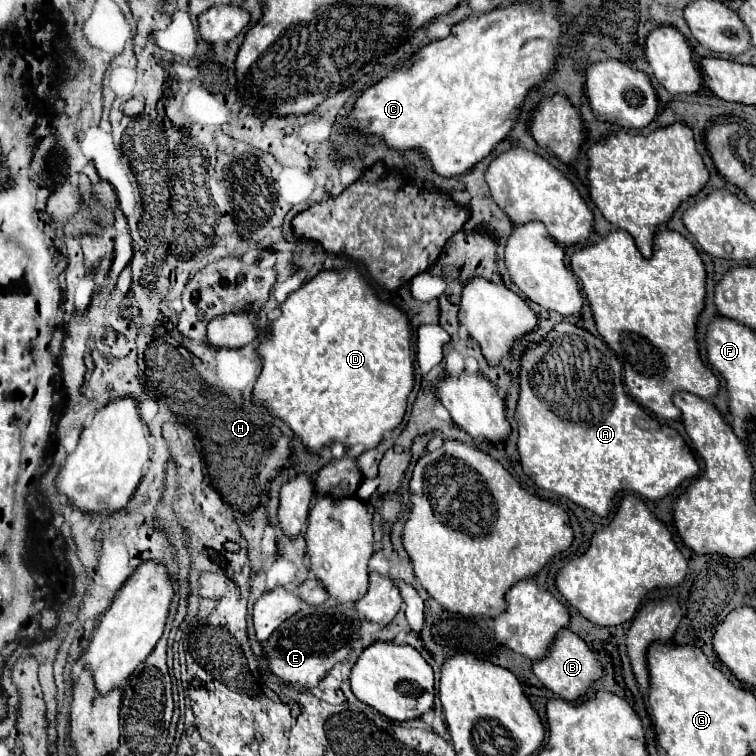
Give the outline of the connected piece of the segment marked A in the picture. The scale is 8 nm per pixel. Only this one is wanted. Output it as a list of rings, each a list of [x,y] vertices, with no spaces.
[[[568,322],[554,324],[554,328],[548,332],[548,340],[542,340],[542,342],[536,342],[534,346],[524,348],[524,352],[520,354],[520,394],[518,394],[518,406],[514,412],[514,420],[518,424],[518,444],[516,446],[518,446],[518,456],[520,456],[524,474],[528,474],[538,488],[564,496],[564,498],[572,500],[574,504],[596,512],[598,516],[606,516],[610,512],[612,500],[620,492],[634,492],[644,498],[650,498],[650,500],[660,500],[666,494],[670,494],[676,486],[680,486],[684,480],[694,478],[700,472],[700,466],[698,466],[696,458],[692,456],[684,438],[670,426],[662,426],[648,410],[644,410],[640,404],[636,404],[632,400],[632,396],[626,392],[624,382],[622,382],[622,366],[620,366],[616,354],[598,336],[590,334],[588,330],[584,330],[580,326],[568,324]]]

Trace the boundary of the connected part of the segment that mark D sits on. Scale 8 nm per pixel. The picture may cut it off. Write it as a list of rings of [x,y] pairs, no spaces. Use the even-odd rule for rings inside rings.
[[[344,268],[340,272],[320,272],[318,276],[314,276],[310,282],[302,284],[296,292],[292,292],[286,302],[280,306],[282,316],[274,322],[270,322],[264,340],[260,342],[260,346],[256,348],[256,354],[262,360],[262,372],[258,376],[258,382],[254,386],[252,392],[252,402],[256,402],[256,406],[262,406],[264,410],[268,410],[268,414],[276,420],[282,420],[284,424],[290,426],[290,430],[302,440],[302,444],[306,446],[306,450],[310,454],[318,454],[324,446],[330,446],[334,442],[346,446],[346,448],[354,448],[354,446],[364,446],[364,450],[372,450],[380,444],[380,440],[384,438],[386,432],[392,432],[404,418],[406,412],[406,400],[408,394],[414,386],[414,360],[412,360],[412,344],[410,344],[410,326],[408,326],[408,318],[396,308],[390,306],[388,302],[378,300],[378,296],[374,294],[372,286],[362,278],[362,274],[354,268]]]

